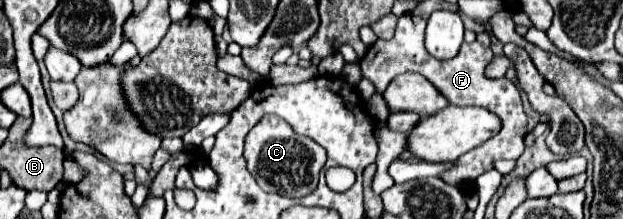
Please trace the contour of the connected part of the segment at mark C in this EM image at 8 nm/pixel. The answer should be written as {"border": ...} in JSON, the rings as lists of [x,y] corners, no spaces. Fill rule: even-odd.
{"border":[[[265,116],[245,140],[247,170],[265,192],[275,192],[287,198],[303,198],[317,188],[319,172],[325,166],[325,150],[307,136],[299,136],[293,128],[277,118]]]}

